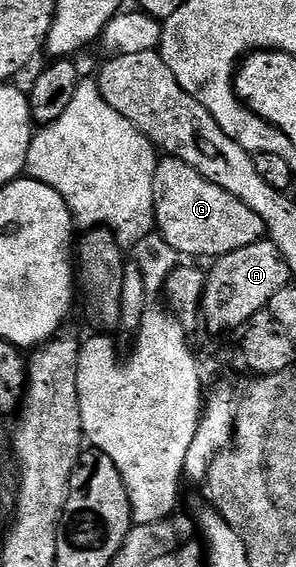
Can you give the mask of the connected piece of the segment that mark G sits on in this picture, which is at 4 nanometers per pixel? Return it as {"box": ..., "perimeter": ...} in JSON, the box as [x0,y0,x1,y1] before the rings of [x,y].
{"box":[154,156,266,258],"perimeter":[[[166,156],[158,162],[154,187],[154,223],[166,244],[186,258],[221,258],[244,246],[252,246],[252,242],[266,236],[266,227],[256,210],[244,206],[240,198],[216,186],[216,182],[208,182],[204,174],[192,170],[188,162],[177,160],[174,156]]]}

